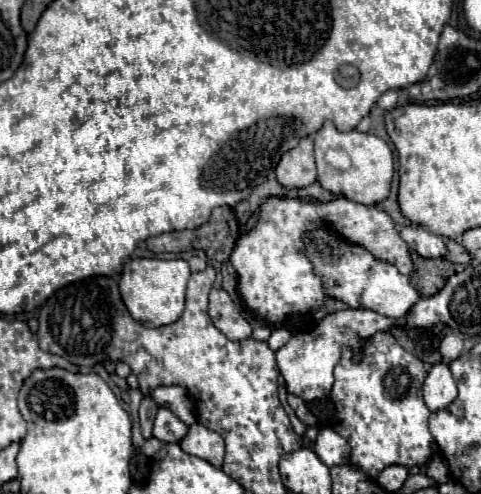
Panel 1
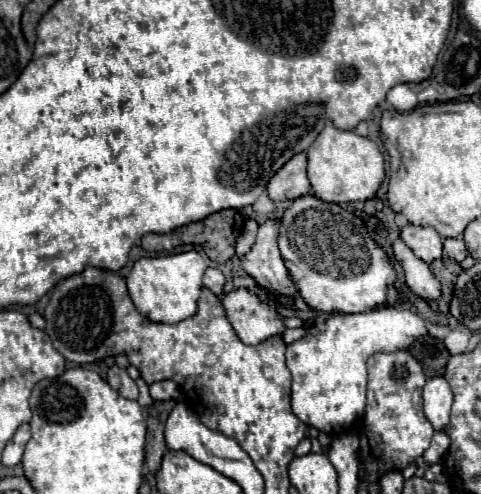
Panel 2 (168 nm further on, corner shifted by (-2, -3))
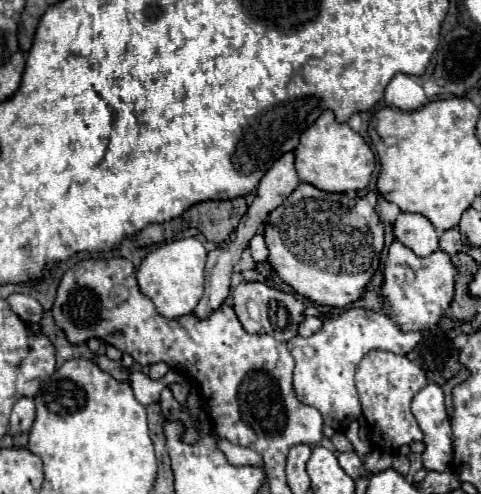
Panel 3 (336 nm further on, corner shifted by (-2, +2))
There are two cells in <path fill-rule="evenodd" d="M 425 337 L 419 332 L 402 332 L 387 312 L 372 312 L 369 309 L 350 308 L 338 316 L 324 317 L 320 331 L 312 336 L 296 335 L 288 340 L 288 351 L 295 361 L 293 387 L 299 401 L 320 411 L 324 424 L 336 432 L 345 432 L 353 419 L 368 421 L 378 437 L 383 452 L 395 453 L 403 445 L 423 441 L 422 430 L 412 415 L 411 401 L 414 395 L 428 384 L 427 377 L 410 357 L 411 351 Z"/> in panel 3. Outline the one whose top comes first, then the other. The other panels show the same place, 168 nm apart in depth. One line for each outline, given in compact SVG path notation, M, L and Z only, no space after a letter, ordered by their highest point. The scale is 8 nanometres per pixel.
M350 308L341 315L324 317L320 331L308 337L296 335L287 342L295 361L293 387L296 396L302 403L318 409L326 426L344 433L351 420L360 420L363 416L355 387L355 371L360 360L372 350L409 356L424 339L419 332L402 332L385 311Z
M372 350L360 360L355 371L355 387L358 390L362 419L364 423L370 423L378 437L382 437L378 443L383 452L395 453L403 445L423 441L422 430L412 415L411 401L426 385L429 384L423 369L408 356Z

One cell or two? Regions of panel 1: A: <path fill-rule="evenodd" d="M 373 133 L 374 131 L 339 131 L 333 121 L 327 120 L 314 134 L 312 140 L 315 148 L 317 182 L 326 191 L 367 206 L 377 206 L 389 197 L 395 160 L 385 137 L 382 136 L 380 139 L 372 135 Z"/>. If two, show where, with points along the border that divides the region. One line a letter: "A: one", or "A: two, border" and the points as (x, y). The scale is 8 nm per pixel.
A: one

